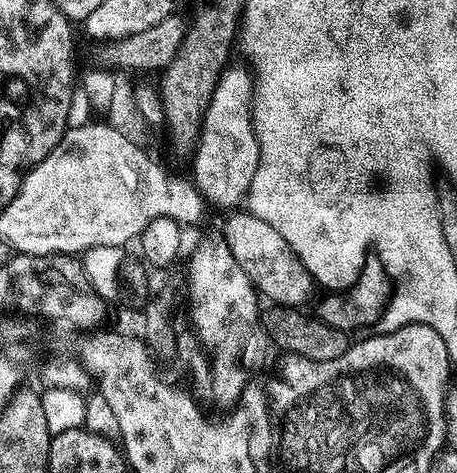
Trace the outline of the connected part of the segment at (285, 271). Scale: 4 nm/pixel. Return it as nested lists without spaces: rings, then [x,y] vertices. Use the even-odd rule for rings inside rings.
[[[249,212],[240,213],[233,213],[224,229],[226,241],[236,262],[239,262],[241,269],[248,274],[259,295],[265,299],[267,297],[269,303],[286,307],[305,307],[316,291],[314,277],[271,223],[264,222]]]

